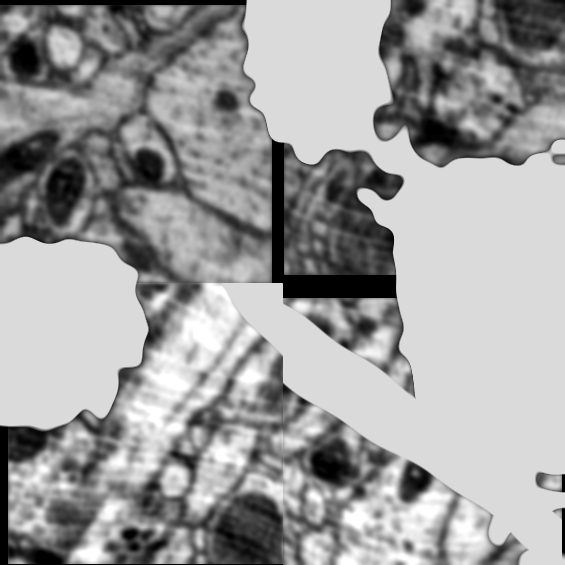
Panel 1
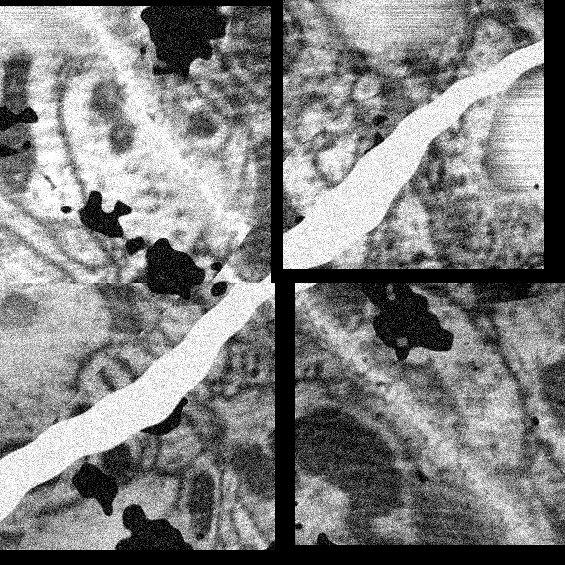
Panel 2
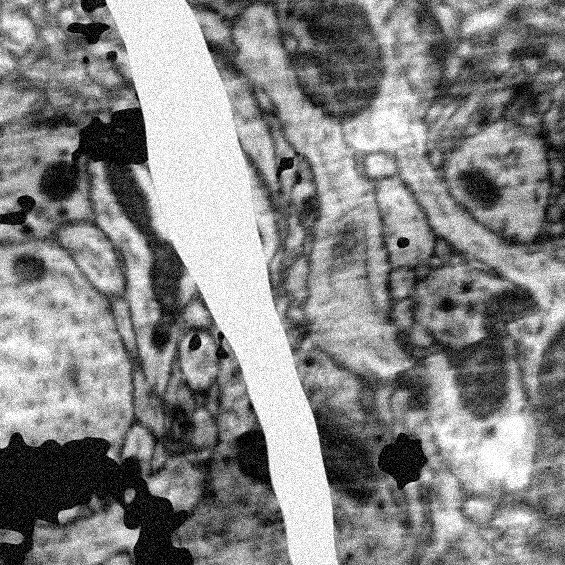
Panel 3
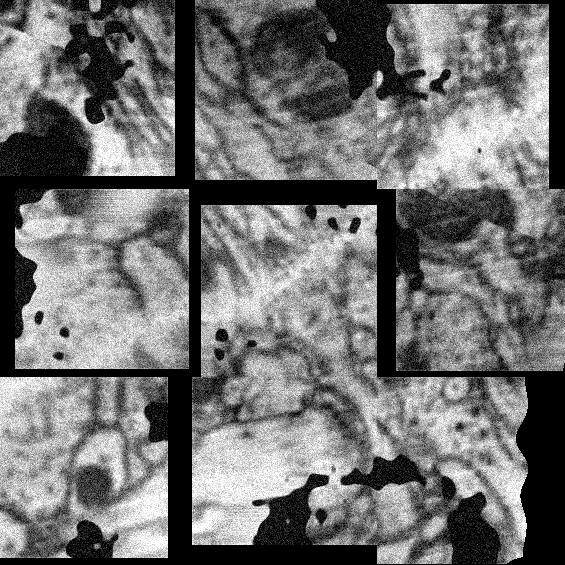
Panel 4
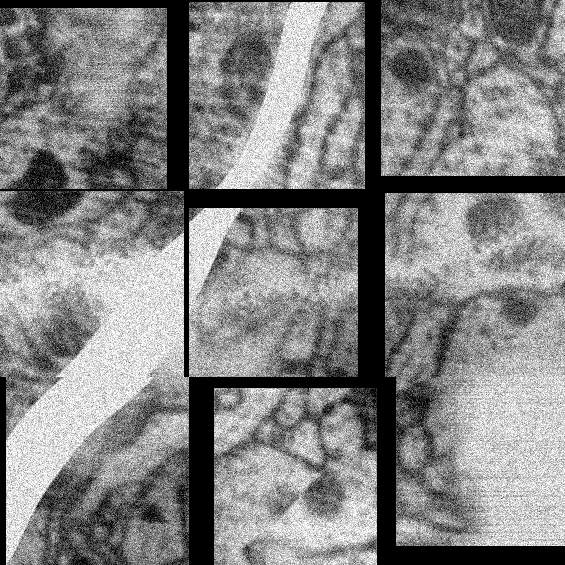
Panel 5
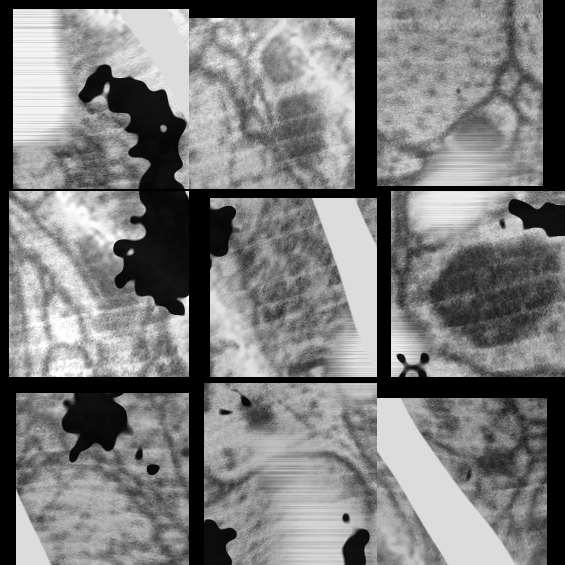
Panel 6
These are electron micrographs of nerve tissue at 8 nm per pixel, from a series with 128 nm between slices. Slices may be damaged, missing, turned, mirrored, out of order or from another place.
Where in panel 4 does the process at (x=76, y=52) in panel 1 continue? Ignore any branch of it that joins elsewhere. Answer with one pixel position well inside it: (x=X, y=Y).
(x=246, y=379)

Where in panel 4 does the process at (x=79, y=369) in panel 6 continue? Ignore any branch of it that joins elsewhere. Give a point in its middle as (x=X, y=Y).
(x=257, y=369)

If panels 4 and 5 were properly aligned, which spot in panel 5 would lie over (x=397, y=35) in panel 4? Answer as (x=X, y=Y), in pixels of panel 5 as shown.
(x=141, y=66)

